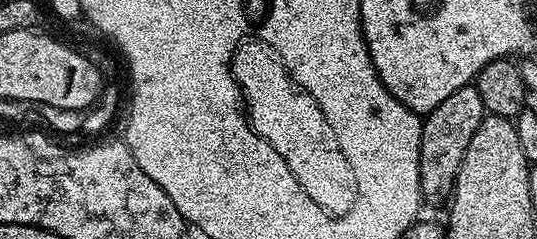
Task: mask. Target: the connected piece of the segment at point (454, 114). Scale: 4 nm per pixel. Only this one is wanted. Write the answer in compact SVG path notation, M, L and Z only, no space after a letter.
M474 84L461 87L445 99L432 113L423 117L423 134L421 135L421 191L424 198L430 201L446 202L450 198L457 171L461 167L461 159L465 159L465 151L469 147L469 139L477 135L477 127L481 127L485 110L481 103L481 95Z

